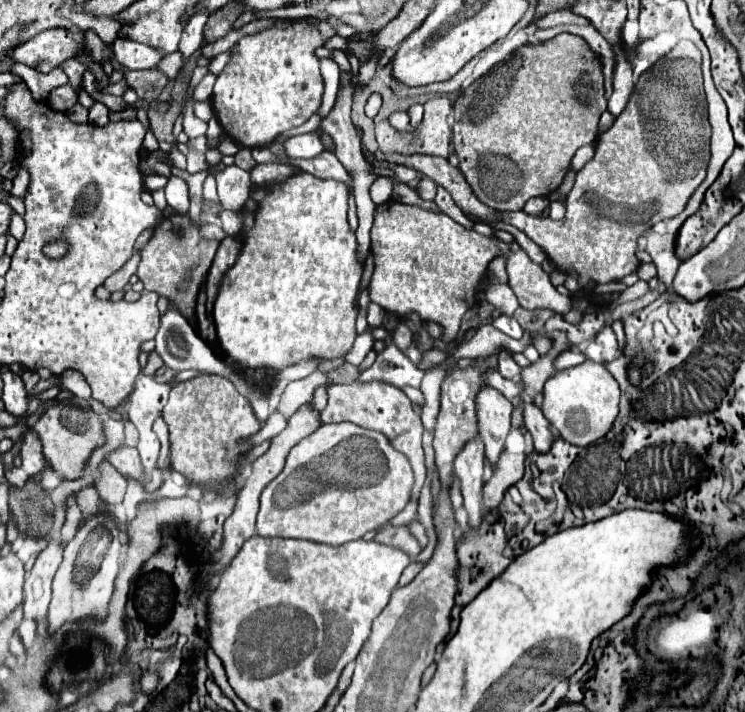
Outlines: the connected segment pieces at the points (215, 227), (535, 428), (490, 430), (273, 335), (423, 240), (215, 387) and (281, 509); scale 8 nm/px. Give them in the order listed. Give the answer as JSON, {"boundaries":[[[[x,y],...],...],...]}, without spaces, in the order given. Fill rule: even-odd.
{"boundaries":[[[[204,223],[202,229],[200,229],[200,235],[204,239],[208,239],[208,241],[214,241],[214,239],[216,241],[222,241],[226,237],[226,233],[222,231],[222,227],[218,223]]],[[[522,403],[522,411],[524,411],[524,427],[534,439],[534,449],[538,453],[546,453],[554,441],[554,429],[542,415],[540,407],[536,407],[534,403]]],[[[484,385],[476,395],[478,431],[486,445],[486,457],[492,465],[498,461],[498,455],[504,449],[504,439],[510,431],[510,413],[512,403],[494,387]]],[[[298,173],[298,175],[288,177],[282,183],[266,185],[266,187],[254,187],[250,191],[250,199],[242,207],[242,219],[244,219],[242,233],[246,233],[246,237],[242,239],[242,247],[240,247],[236,263],[224,273],[224,277],[220,281],[218,295],[216,295],[216,301],[214,301],[214,309],[212,309],[212,319],[214,319],[220,349],[226,353],[226,359],[230,361],[230,365],[234,369],[238,369],[238,371],[246,371],[246,369],[280,371],[280,369],[286,369],[286,367],[296,365],[296,363],[306,361],[306,359],[314,359],[318,363],[334,361],[338,357],[346,357],[346,353],[352,349],[354,339],[358,335],[358,331],[356,331],[356,317],[358,317],[356,301],[358,301],[358,295],[360,295],[364,261],[360,261],[360,257],[358,257],[356,233],[350,229],[346,213],[348,213],[348,187],[340,181],[318,179],[310,173]]],[[[388,201],[376,207],[370,231],[376,263],[370,279],[370,299],[384,311],[398,313],[398,317],[416,311],[422,321],[440,323],[444,327],[442,341],[456,339],[462,315],[476,303],[474,293],[478,281],[486,277],[488,263],[500,255],[498,247],[488,237],[460,227],[462,225],[448,215],[430,213],[400,201]],[[436,229],[448,245],[436,245]]],[[[202,373],[190,381],[178,383],[170,391],[170,399],[164,407],[164,421],[170,429],[170,455],[172,455],[172,467],[174,471],[180,471],[186,475],[194,485],[210,485],[220,487],[226,483],[226,443],[220,435],[230,435],[230,439],[244,439],[246,435],[252,435],[260,429],[260,421],[254,417],[250,403],[236,391],[236,387],[220,377],[220,375],[208,375]]],[[[354,423],[320,425],[312,435],[292,447],[282,473],[262,491],[256,533],[262,537],[292,537],[326,545],[356,541],[362,539],[364,533],[388,523],[406,507],[412,483],[414,475],[408,459],[398,453],[382,433],[362,429]]]]}

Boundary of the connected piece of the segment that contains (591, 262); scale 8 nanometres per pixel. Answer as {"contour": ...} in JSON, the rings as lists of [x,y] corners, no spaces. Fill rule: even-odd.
{"contour":[[[638,93],[630,97],[626,109],[616,117],[612,129],[602,133],[596,141],[596,155],[590,163],[586,163],[582,171],[578,171],[574,189],[568,195],[566,217],[560,221],[538,219],[534,215],[526,215],[524,211],[496,211],[484,205],[470,189],[462,171],[458,167],[452,167],[448,159],[400,153],[380,157],[424,173],[436,185],[444,187],[464,213],[474,215],[486,223],[502,221],[518,227],[548,253],[548,257],[560,271],[578,271],[578,281],[582,287],[590,279],[594,279],[596,283],[608,283],[634,273],[638,269],[638,259],[634,255],[638,235],[650,229],[654,223],[678,215],[694,189],[706,177],[702,169],[694,169],[694,173],[670,173],[670,169],[666,169],[666,165],[662,165],[662,161],[658,161],[658,157],[650,153],[650,145],[646,145],[646,133],[642,133],[642,105],[638,105]],[[652,203],[656,205],[654,211],[636,211],[638,207]]]}

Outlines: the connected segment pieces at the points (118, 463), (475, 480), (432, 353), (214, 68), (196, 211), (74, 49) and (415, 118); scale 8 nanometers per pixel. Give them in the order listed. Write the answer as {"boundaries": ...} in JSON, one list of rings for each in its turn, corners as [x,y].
{"boundaries":[[[[118,447],[106,455],[106,461],[112,463],[122,475],[134,477],[134,479],[144,479],[144,469],[140,465],[138,451],[132,447]]],[[[468,441],[468,445],[464,445],[458,451],[458,457],[454,459],[454,473],[460,477],[462,481],[462,495],[464,495],[464,507],[468,511],[468,523],[470,527],[478,527],[484,515],[482,509],[482,485],[484,485],[484,459],[482,459],[484,447],[472,445],[472,441]]],[[[433,349],[423,355],[421,362],[417,365],[417,367],[422,370],[427,370],[433,365],[444,361],[447,357],[447,354]]],[[[226,51],[226,53],[220,53],[220,55],[216,55],[214,59],[212,59],[212,63],[210,63],[210,71],[212,73],[220,73],[226,65],[228,65],[228,61],[230,61],[230,57],[232,57],[232,51]]],[[[172,167],[172,175],[183,178],[188,183],[190,207],[188,214],[193,221],[198,221],[202,208],[202,190],[203,183],[206,179],[208,172],[201,171],[196,174],[189,174],[186,170],[180,170],[176,167]]],[[[50,29],[40,33],[30,43],[18,45],[18,49],[10,49],[6,57],[28,67],[38,69],[40,73],[50,73],[54,67],[62,65],[62,61],[72,59],[78,51],[86,51],[82,31],[72,33],[68,29]]],[[[414,103],[410,109],[408,109],[408,117],[410,117],[410,133],[414,133],[418,129],[418,125],[422,123],[422,115],[424,115],[424,107],[422,103]]]]}

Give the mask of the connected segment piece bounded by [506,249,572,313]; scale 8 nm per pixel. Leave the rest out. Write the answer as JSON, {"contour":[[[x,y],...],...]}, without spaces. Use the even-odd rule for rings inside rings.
{"contour":[[[520,249],[508,255],[508,277],[520,307],[524,309],[552,309],[554,313],[568,313],[572,309],[570,297],[560,295],[550,283],[550,275],[530,261],[530,257]]]}

